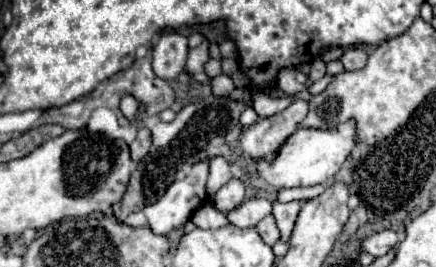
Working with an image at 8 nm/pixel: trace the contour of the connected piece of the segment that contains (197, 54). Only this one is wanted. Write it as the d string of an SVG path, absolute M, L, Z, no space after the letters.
M203 40L195 50L189 52L189 58L187 58L187 64L185 64L185 70L189 72L189 76L195 80L195 82L201 82L201 84L209 84L209 76L205 74L205 62L209 60L209 42Z

